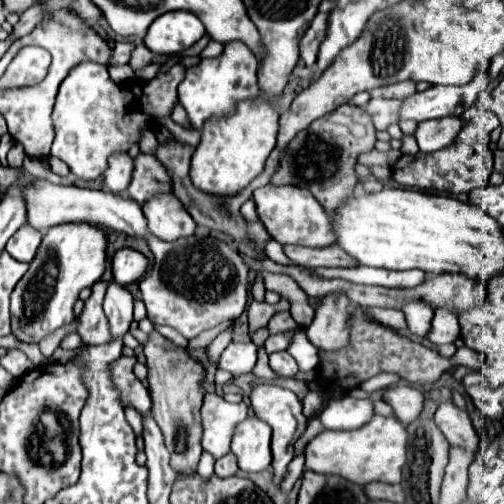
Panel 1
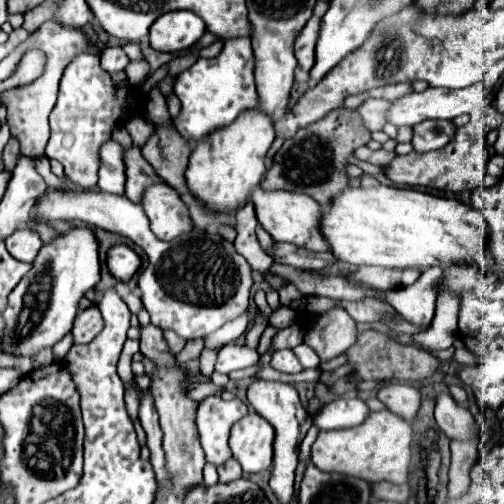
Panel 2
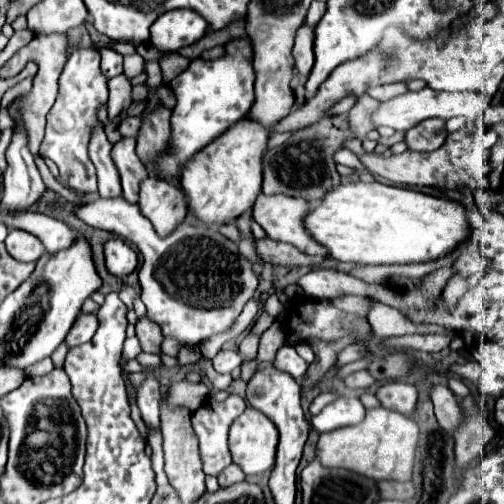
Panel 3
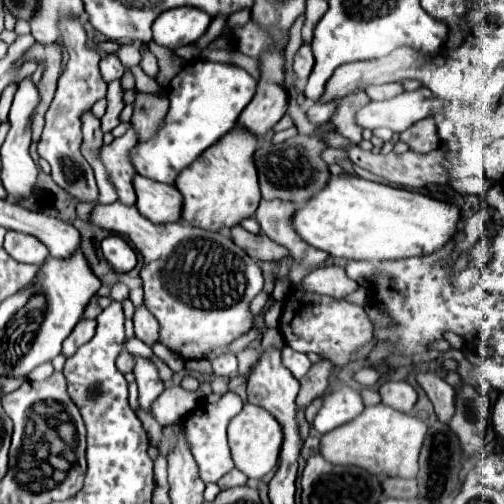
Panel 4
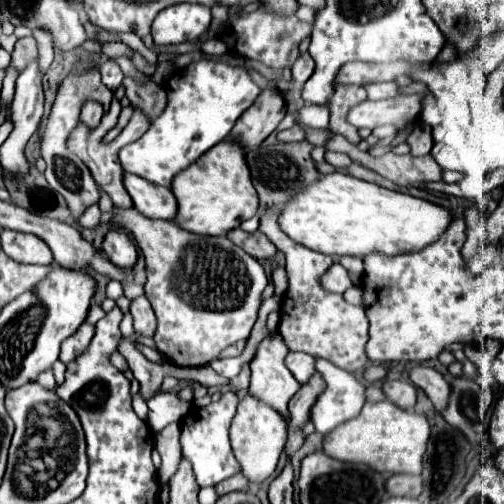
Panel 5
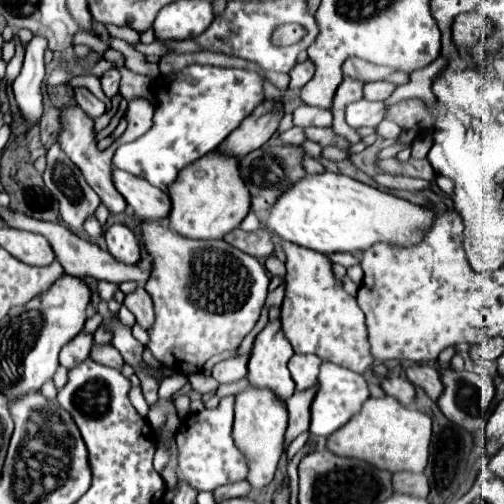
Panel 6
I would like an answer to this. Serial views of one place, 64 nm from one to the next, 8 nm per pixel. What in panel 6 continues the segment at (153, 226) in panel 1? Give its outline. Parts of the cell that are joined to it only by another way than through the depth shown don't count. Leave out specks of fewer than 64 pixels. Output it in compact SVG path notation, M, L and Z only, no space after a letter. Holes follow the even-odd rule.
M124 170L112 172L114 188L124 196L126 204L142 220L164 218L170 212L170 198L166 192L150 186L146 180L140 180Z

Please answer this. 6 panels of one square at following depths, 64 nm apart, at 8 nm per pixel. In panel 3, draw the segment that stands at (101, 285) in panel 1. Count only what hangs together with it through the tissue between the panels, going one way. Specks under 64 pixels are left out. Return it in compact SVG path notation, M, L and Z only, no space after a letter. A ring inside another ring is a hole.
M80 314L78 320L74 322L72 330L66 336L66 346L74 348L74 346L80 346L80 344L88 342L94 336L96 328L98 328L96 314Z

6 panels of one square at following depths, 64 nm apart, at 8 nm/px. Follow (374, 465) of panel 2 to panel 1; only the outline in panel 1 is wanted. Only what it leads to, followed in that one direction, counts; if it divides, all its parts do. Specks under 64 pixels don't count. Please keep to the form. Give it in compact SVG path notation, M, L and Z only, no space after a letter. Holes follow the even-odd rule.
M374 414L372 420L358 430L324 430L314 436L306 446L306 468L320 474L338 474L362 486L370 482L400 484L406 464L406 446L406 426L394 416Z

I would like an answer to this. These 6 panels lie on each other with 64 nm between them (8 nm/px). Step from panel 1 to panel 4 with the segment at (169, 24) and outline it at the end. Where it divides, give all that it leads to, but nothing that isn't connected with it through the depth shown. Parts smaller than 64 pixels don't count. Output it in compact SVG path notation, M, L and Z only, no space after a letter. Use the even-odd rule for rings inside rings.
M192 6L172 8L168 12L162 12L154 20L152 24L154 42L170 50L192 44L208 30L210 22L212 18L204 14L204 10L200 8L192 8Z

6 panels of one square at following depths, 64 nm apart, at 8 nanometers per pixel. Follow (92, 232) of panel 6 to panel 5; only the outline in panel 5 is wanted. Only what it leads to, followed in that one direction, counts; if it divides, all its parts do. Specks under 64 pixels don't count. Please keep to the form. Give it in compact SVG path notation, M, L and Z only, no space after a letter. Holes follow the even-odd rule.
M90 206L86 216L80 216L80 226L94 230L98 224L100 224L100 210L98 210L98 206Z

